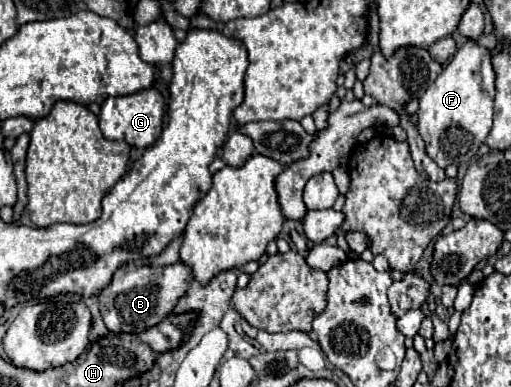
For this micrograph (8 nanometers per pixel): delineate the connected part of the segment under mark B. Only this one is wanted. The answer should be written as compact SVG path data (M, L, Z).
M182 263L168 267L136 267L124 265L114 273L112 283L98 295L102 319L112 333L142 333L148 327L158 325L172 309L176 301L186 293L190 269Z

